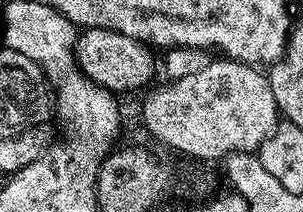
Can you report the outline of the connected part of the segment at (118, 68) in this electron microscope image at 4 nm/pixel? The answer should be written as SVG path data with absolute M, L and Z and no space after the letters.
M90 27L79 32L76 41L76 66L82 74L92 83L97 83L99 87L104 87L113 93L120 91L134 91L138 87L144 86L158 71L158 59L155 59L153 48L146 43L140 43L134 37L128 37L117 31L107 31L105 27Z

